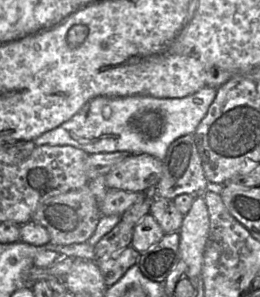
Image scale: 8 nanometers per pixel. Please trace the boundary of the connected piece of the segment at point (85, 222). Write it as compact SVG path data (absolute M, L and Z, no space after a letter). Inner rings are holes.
M88 184L45 199L40 202L32 216L33 221L47 229L50 243L57 245L87 242L94 233L100 218L98 204Z

